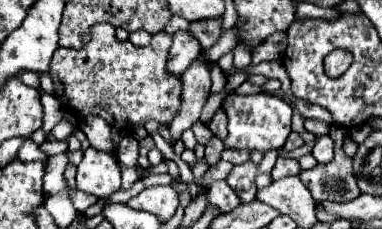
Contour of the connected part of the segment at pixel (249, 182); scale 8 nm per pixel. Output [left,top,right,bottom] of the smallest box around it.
[226,151,278,203]

